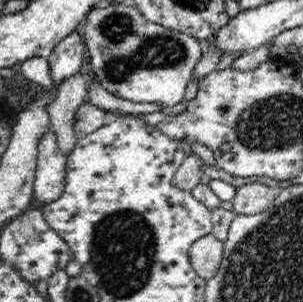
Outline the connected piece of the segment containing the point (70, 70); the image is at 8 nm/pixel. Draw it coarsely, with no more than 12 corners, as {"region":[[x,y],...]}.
{"region":[[74,31],[47,58],[57,86],[76,74],[86,45]]}

